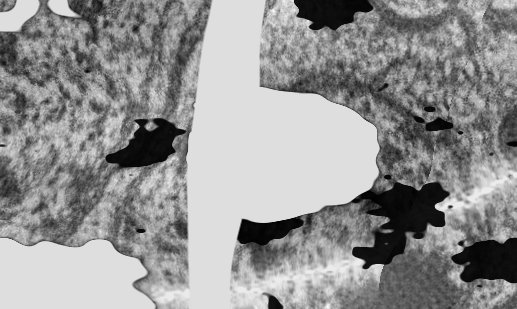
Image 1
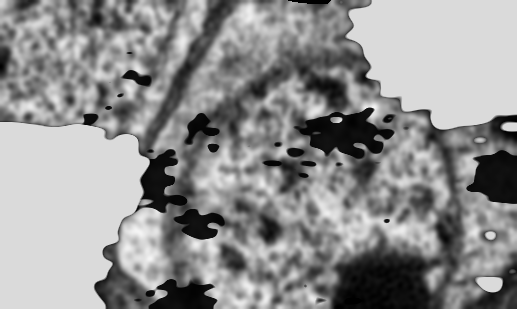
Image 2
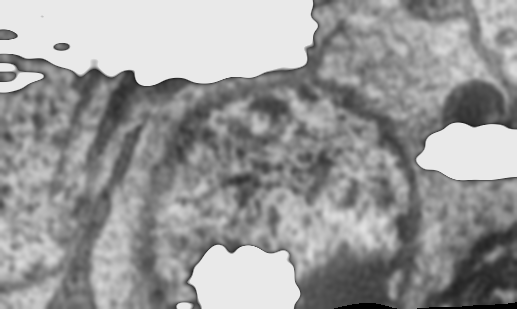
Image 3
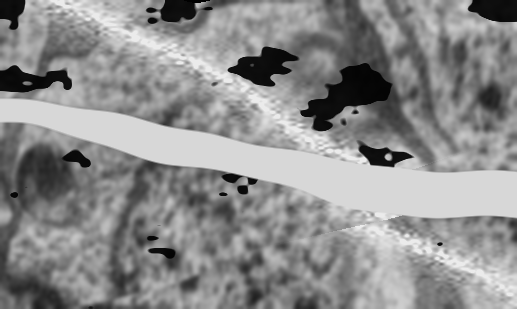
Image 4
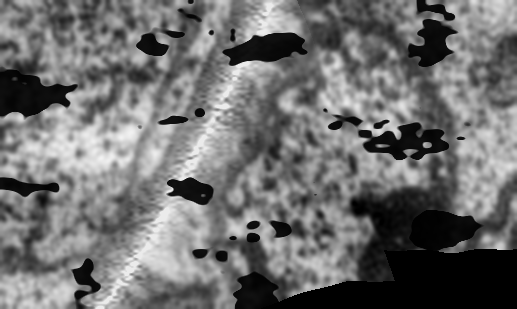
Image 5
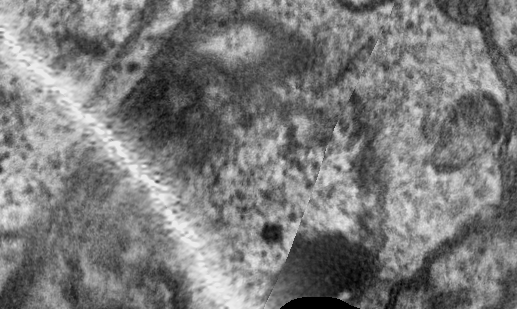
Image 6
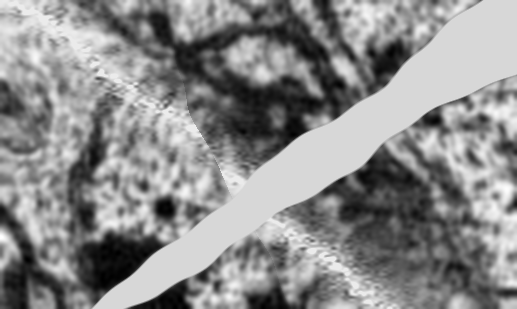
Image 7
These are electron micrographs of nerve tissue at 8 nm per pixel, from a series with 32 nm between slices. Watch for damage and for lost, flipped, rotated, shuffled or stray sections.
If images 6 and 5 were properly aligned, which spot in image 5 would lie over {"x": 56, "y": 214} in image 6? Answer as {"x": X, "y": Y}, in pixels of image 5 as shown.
{"x": 113, "y": 235}

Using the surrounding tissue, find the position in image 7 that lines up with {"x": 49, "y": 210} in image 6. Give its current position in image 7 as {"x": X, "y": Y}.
{"x": 467, "y": 268}

